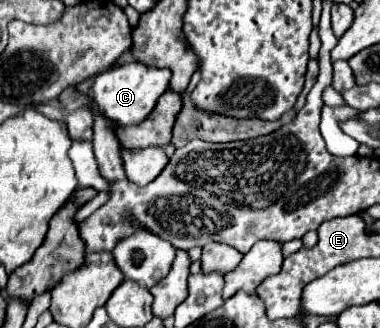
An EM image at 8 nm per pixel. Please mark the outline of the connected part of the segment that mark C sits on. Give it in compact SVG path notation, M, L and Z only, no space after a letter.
M130 61L96 75L92 83L92 99L106 119L112 119L118 125L138 125L150 115L158 97L168 89L170 75L170 69L158 69L140 61Z

